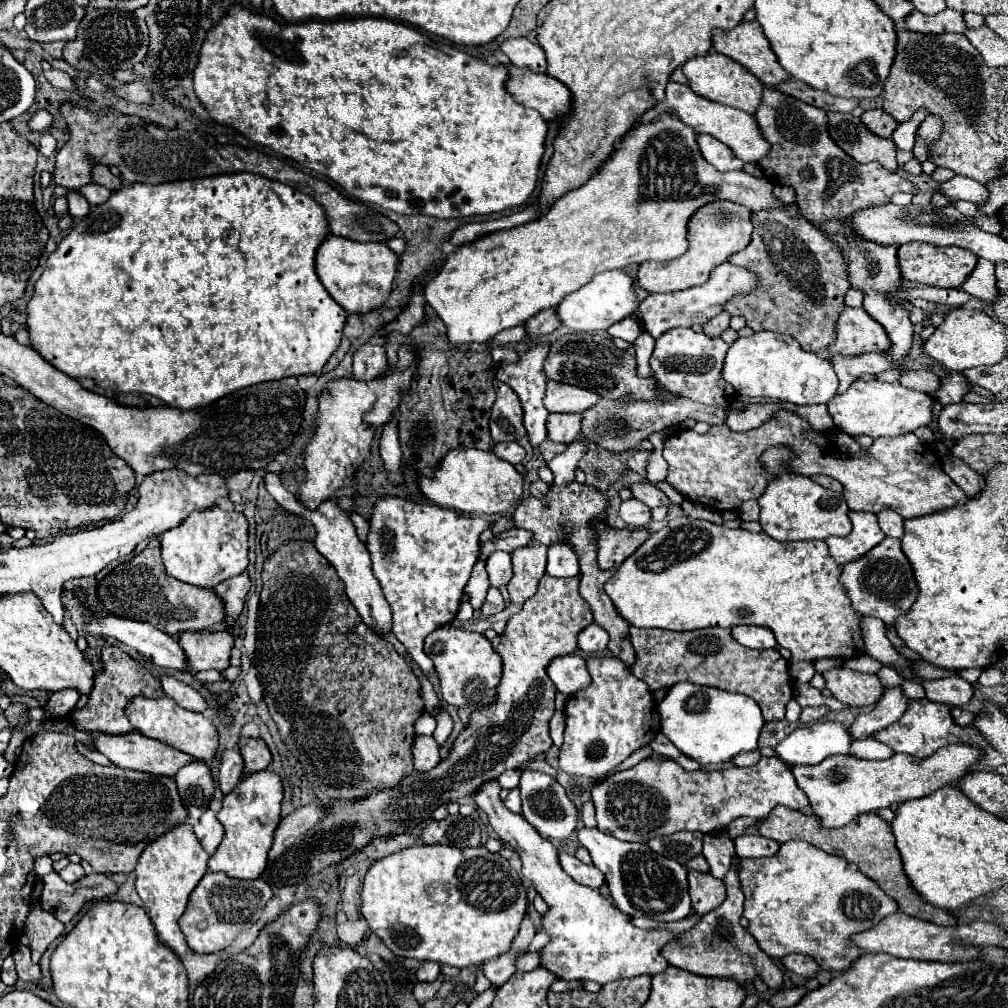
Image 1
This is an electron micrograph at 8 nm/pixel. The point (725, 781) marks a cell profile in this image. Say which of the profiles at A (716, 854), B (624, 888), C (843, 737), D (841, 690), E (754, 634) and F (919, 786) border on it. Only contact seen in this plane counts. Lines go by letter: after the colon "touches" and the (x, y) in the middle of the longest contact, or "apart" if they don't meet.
A: touches (713, 832)
B: touches (619, 838)
C: touches (782, 761)
D: apart
E: apart
F: touches (799, 786)

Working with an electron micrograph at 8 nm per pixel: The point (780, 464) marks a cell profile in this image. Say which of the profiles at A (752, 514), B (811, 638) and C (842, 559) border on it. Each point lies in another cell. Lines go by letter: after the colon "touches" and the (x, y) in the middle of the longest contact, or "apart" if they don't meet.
A: touches (760, 509)
B: touches (790, 540)
C: touches (843, 535)

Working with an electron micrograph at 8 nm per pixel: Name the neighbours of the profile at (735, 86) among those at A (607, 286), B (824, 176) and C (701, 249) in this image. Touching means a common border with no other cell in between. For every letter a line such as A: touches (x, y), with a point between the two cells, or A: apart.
A: apart
B: touches (760, 101)
C: apart

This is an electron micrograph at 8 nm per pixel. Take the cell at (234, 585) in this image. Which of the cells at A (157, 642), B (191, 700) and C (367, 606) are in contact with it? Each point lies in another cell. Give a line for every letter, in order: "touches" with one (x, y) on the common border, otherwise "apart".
A: apart
B: apart
C: apart

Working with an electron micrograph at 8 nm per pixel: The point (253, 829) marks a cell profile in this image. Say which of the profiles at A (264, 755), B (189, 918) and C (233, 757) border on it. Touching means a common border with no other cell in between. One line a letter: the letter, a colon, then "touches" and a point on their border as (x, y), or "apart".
A: touches (256, 772)
B: touches (233, 877)
C: touches (236, 785)

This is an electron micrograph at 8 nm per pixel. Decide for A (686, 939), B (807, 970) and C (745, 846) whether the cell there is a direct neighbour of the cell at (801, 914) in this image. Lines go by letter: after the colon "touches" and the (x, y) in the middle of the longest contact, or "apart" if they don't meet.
A: touches (740, 887)
B: touches (804, 954)
C: touches (760, 857)

